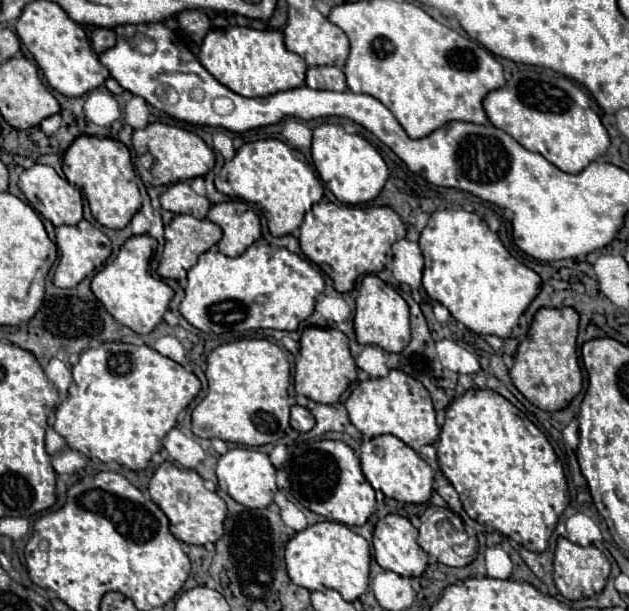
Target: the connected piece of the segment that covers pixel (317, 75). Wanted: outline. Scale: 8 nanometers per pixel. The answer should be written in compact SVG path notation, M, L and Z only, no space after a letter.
M336 66L308 68L308 72L306 72L306 86L316 88L316 90L334 90L334 92L348 90L346 76Z

